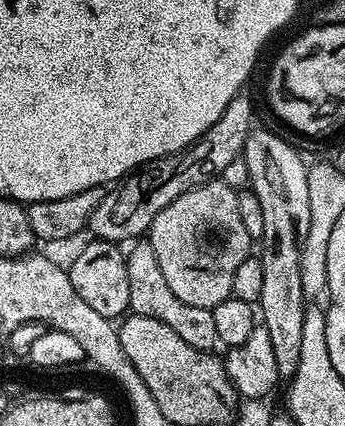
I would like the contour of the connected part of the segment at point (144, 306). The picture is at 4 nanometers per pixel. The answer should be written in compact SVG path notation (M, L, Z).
M136 241L130 249L126 251L129 268L130 313L161 320L161 324L169 324L169 328L173 328L173 332L177 332L177 336L181 336L185 344L193 344L193 348L198 350L214 351L219 337L213 321L213 312L190 306L185 304L185 300L177 300L177 296L173 296L168 282L165 281L165 275L161 272L161 264L157 264L157 252L153 252L150 241Z

